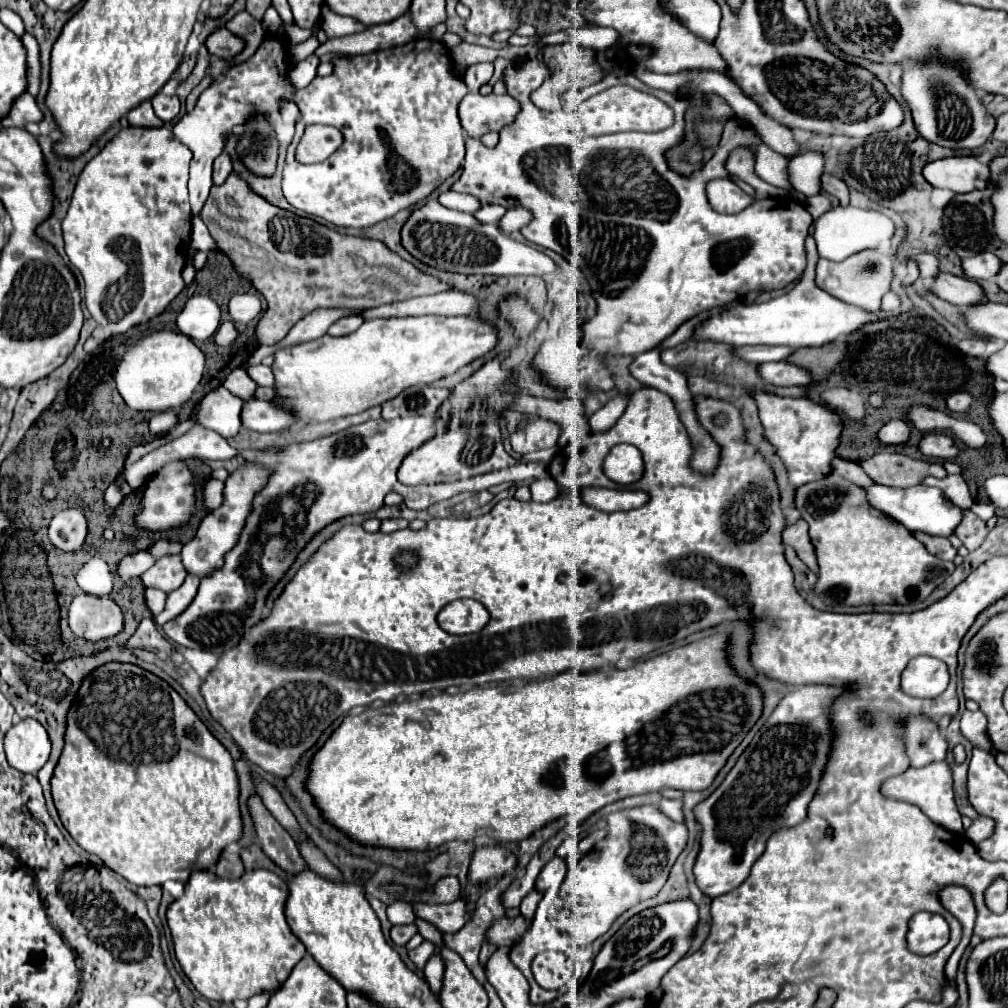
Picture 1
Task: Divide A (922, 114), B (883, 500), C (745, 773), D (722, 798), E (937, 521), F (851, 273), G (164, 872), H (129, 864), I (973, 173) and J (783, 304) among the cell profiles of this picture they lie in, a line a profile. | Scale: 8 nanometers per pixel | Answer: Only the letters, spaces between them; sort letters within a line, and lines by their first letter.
A
B E
C D
F
G H
I
J

